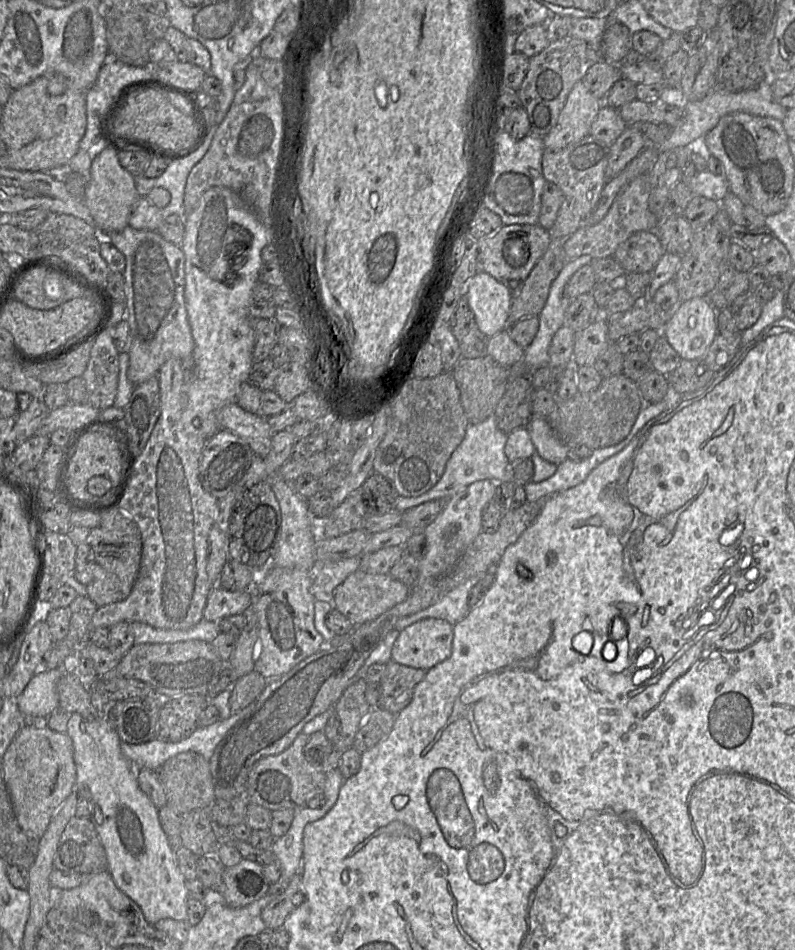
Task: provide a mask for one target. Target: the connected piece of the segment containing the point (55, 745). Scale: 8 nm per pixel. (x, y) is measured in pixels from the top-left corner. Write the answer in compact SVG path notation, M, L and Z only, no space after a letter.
M28 720L15 735L3 757L3 777L17 822L29 837L41 839L52 817L75 791L73 743L67 733L56 732L42 720Z

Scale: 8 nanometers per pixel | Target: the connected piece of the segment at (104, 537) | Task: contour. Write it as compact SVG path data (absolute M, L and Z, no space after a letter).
M116 504L101 514L100 524L92 528L86 540L77 545L75 578L87 588L87 596L102 607L126 599L137 579L142 535L138 524Z

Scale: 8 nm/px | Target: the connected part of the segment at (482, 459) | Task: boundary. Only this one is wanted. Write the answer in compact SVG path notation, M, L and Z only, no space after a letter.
M494 414L476 424L469 424L462 442L454 450L446 464L440 480L426 493L417 497L403 497L398 495L395 509L400 512L416 507L422 503L435 499L450 499L459 491L480 480L492 480L496 483L511 479L511 466L505 455L505 445L508 434L502 432L496 423Z

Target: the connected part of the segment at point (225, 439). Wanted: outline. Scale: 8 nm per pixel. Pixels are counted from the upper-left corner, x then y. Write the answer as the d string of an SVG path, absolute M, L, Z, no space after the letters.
M221 429L206 441L199 460L199 479L205 491L217 499L225 497L242 479L253 461L249 444L235 433Z

